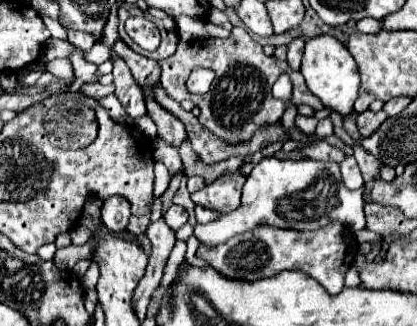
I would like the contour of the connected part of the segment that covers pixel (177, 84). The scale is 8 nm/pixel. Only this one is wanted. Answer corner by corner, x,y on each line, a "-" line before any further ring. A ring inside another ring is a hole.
242,27
232,29
232,39
196,39
188,43
180,41
176,53
168,59
162,59
160,65
160,83
168,91
168,95
176,101
190,99
192,103
196,103
200,109
200,123
228,143
248,141
258,125
274,123
274,119
282,117
286,105
280,99
272,97
272,85
280,73
287,73
291,78
293,94
297,94
292,94
292,105
297,108
306,104
313,110
322,109
320,99
309,91
301,72
290,71
286,61
278,61
274,55
262,53
262,47
252,41
-
196,67
208,67
216,73
216,79
206,95
194,95
186,87
186,81

